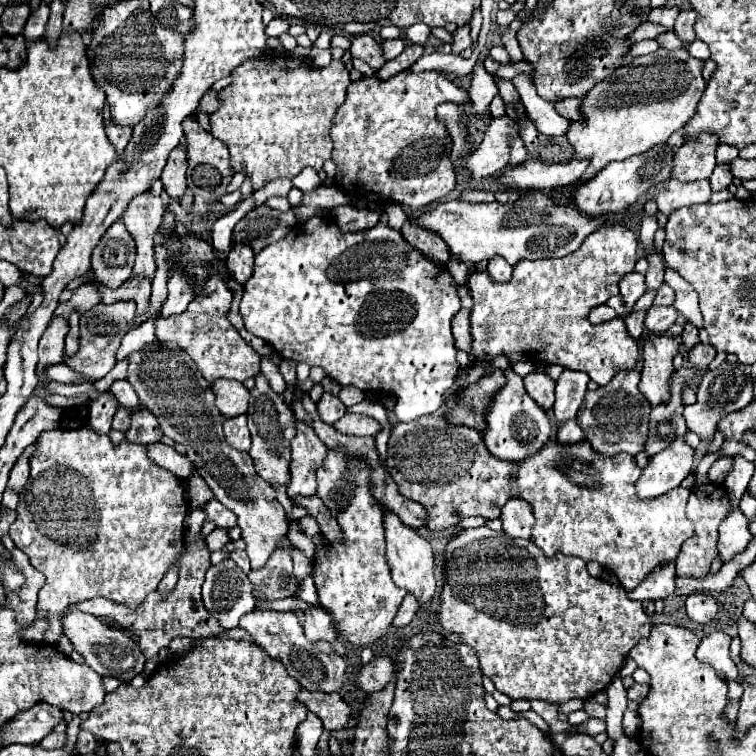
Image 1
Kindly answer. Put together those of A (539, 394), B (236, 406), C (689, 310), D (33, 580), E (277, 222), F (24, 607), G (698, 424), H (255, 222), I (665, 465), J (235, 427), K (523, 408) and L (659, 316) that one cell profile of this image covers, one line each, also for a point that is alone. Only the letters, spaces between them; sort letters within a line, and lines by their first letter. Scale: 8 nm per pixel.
A
B
C
D F
E H
G
I
J
K
L

